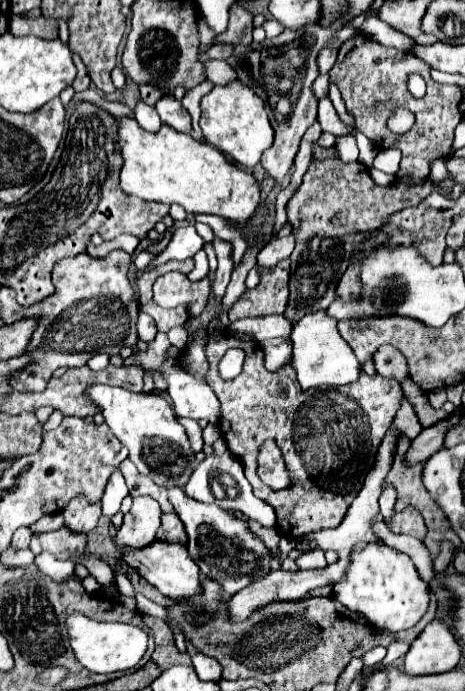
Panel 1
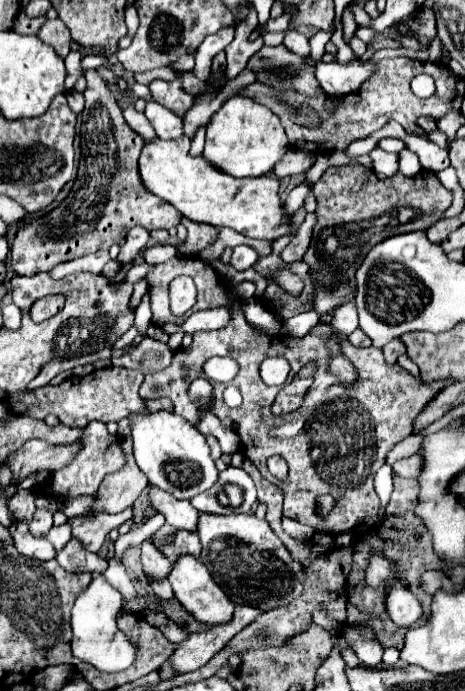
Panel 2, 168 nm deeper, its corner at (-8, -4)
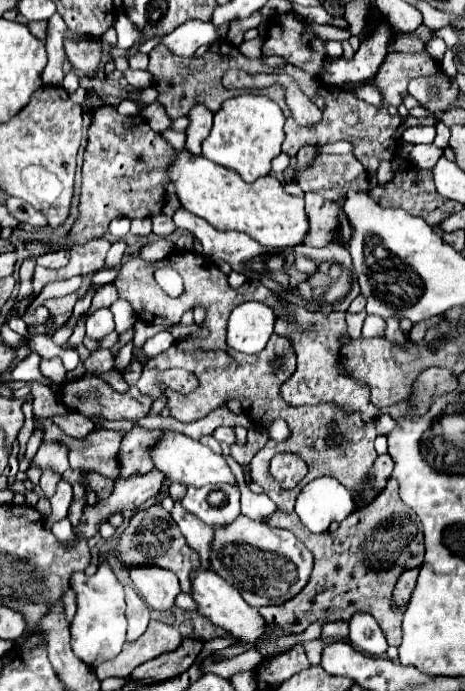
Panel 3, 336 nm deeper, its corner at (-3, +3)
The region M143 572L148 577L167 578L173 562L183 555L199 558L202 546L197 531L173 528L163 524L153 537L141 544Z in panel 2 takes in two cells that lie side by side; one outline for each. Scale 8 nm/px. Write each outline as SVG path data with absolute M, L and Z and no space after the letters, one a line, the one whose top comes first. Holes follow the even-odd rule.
M167 523L154 534L153 544L171 563L183 555L199 558L202 550L197 531L173 528Z
M153 537L145 539L141 544L141 562L143 572L148 577L167 578L172 571L173 563L163 556L153 544Z

